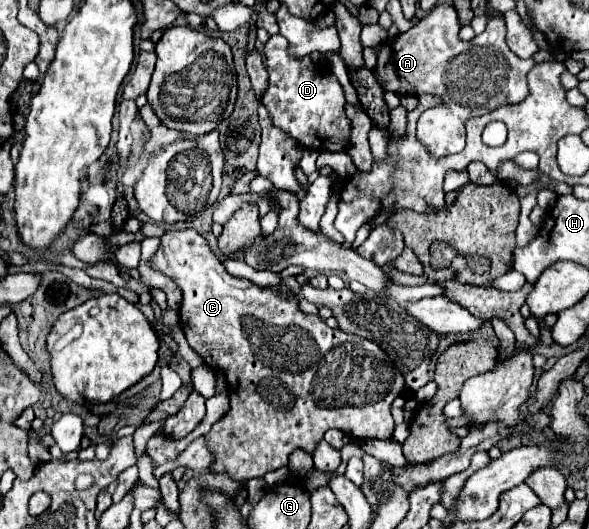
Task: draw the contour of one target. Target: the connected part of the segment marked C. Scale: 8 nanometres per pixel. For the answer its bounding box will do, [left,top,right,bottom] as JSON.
[150,230,404,482]

